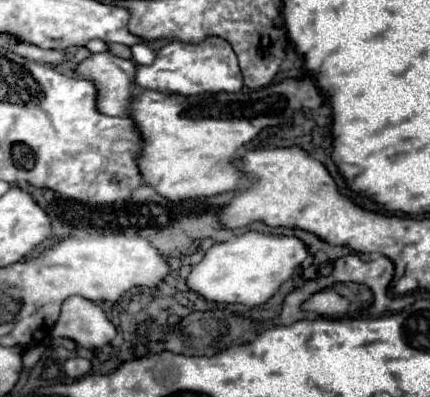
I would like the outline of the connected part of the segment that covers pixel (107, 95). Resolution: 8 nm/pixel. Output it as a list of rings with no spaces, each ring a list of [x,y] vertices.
[[[100,52],[82,60],[72,72],[98,88],[98,112],[106,116],[124,116],[128,112],[136,72],[132,60]]]

